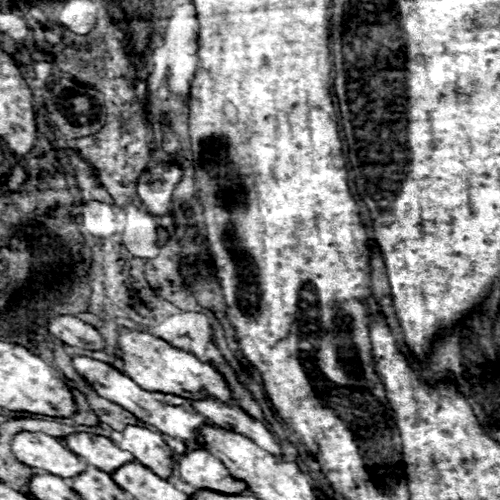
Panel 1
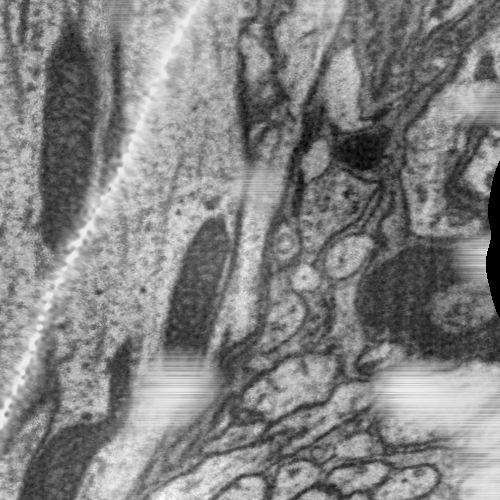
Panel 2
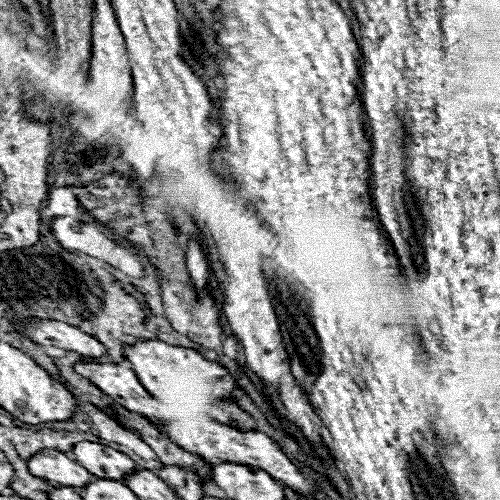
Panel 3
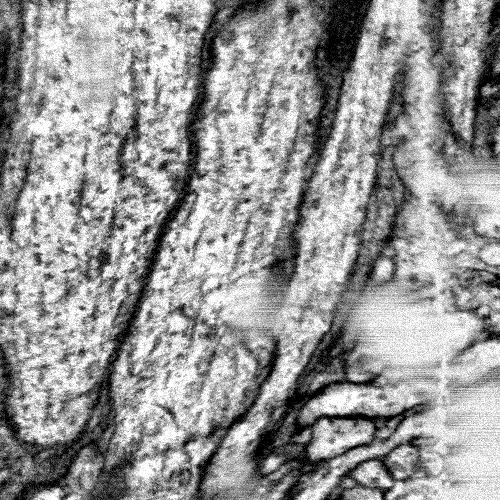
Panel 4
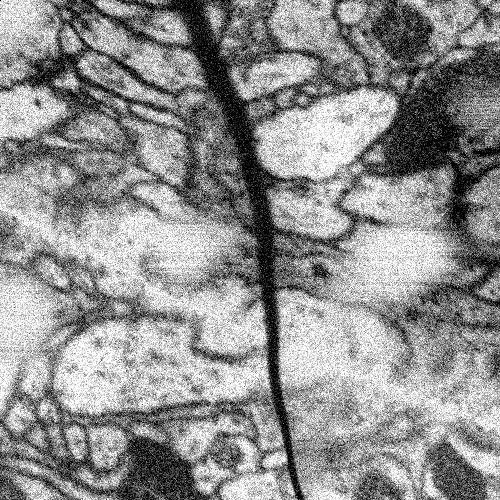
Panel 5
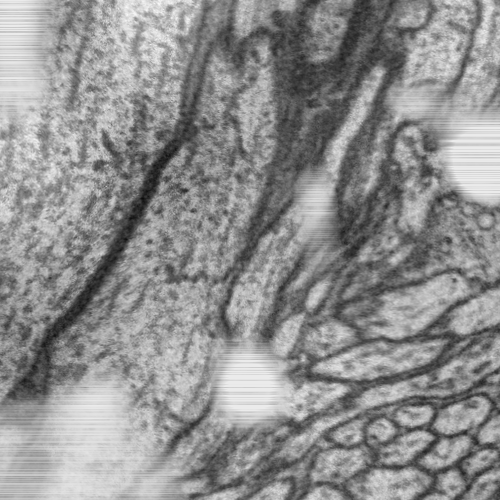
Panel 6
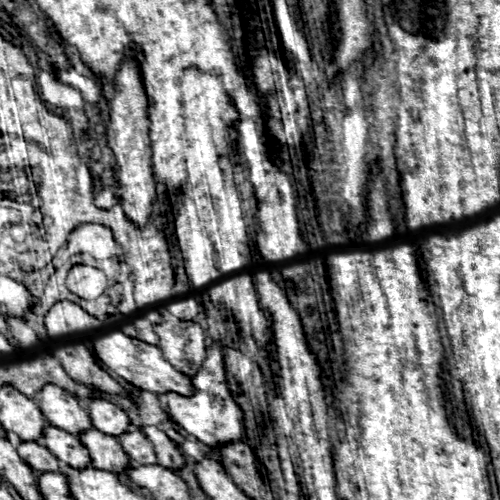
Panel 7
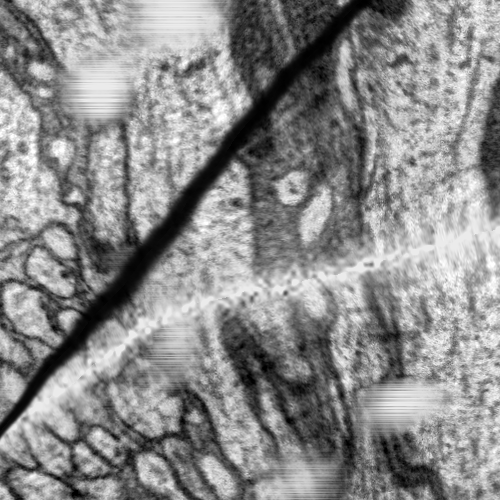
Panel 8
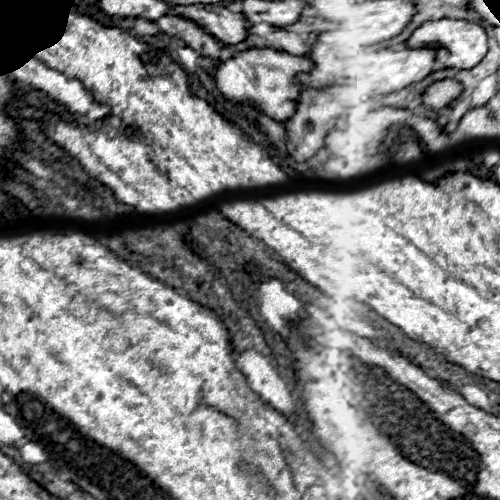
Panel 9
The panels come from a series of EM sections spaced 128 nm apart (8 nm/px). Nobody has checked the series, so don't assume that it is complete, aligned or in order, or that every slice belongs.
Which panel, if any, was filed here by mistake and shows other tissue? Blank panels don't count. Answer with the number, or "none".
5

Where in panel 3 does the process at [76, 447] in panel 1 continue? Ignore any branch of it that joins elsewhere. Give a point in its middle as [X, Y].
[102, 461]

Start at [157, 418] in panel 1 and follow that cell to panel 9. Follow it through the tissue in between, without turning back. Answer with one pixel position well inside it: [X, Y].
[466, 44]

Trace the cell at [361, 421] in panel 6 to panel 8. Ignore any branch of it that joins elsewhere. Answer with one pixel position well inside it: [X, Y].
[103, 441]

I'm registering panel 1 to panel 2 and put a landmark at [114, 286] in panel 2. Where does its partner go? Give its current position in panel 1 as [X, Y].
[319, 254]

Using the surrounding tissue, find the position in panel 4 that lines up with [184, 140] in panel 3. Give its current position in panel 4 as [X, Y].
[359, 110]

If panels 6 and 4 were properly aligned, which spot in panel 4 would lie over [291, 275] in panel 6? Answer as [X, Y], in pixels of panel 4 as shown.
[339, 289]

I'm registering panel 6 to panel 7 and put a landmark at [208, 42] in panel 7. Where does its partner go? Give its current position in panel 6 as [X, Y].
[411, 0]

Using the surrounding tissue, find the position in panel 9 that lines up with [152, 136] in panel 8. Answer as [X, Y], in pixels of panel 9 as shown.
[440, 241]

